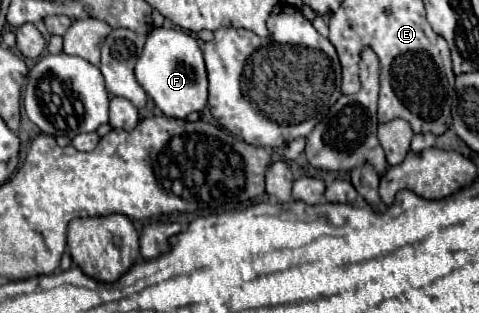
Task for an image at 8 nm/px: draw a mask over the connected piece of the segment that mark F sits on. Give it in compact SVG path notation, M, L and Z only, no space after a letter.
M155 28L149 32L141 58L135 66L137 82L155 100L159 110L171 118L185 118L189 112L203 110L208 100L208 79L199 42L177 28Z

